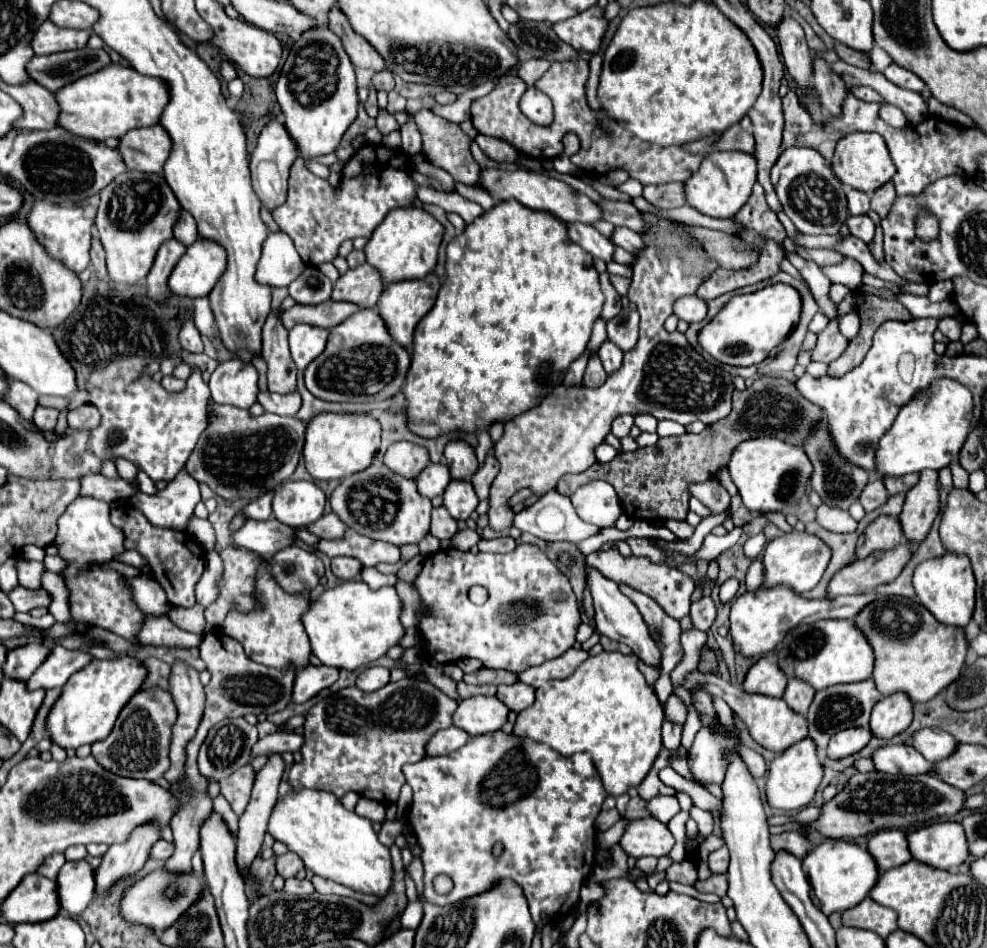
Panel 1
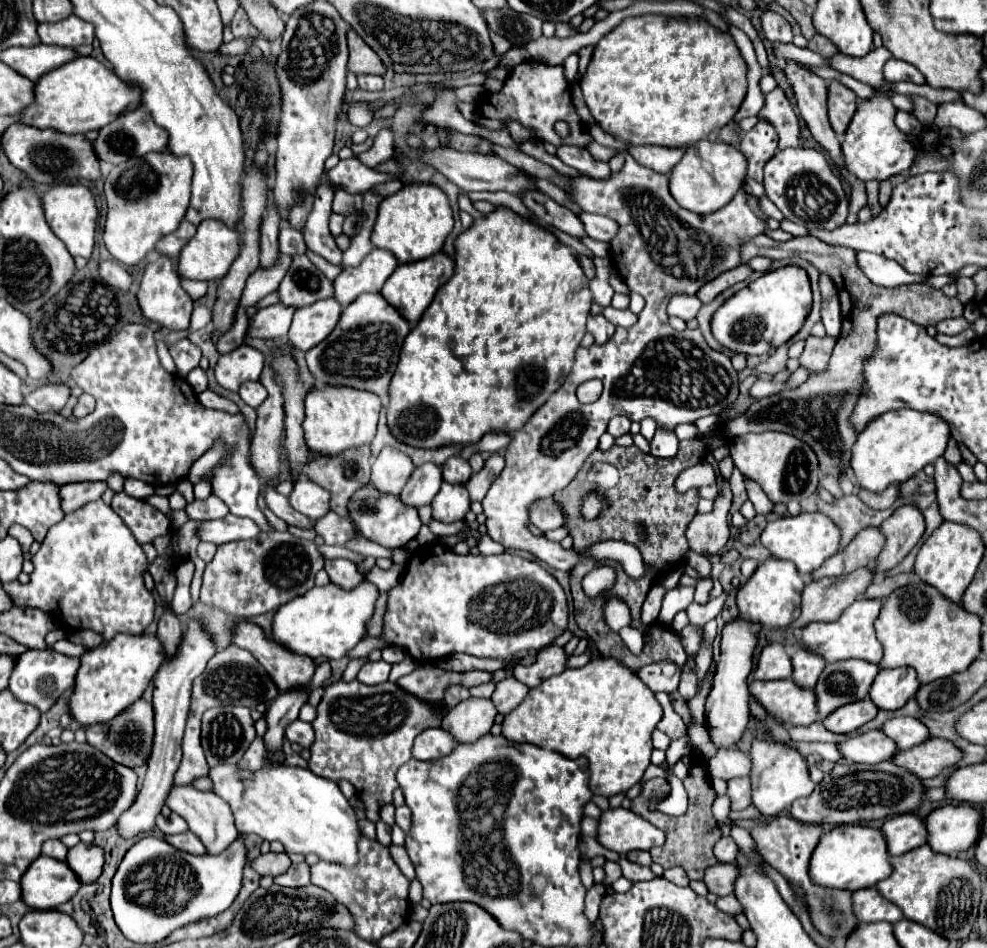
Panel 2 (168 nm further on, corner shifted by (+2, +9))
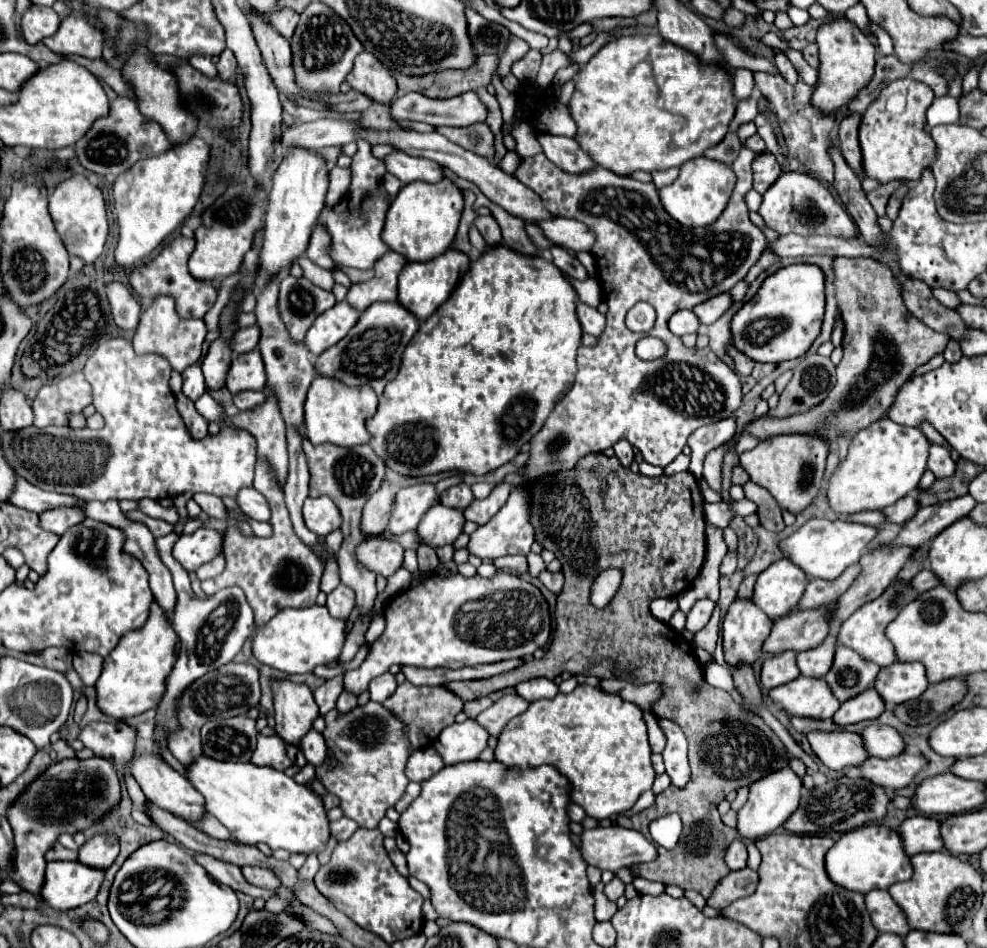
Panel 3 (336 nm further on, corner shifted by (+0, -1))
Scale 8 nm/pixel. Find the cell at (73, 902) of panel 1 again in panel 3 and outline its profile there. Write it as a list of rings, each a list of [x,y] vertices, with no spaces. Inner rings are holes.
[[[97,833],[83,847],[79,847],[79,861],[89,867],[109,869],[117,855],[119,855],[118,837],[111,833]]]

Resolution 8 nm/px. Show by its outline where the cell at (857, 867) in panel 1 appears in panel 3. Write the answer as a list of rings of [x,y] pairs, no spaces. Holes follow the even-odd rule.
[[[871,823],[869,827],[859,827],[857,831],[847,831],[829,849],[825,857],[825,867],[833,883],[849,889],[869,893],[873,889],[887,889],[897,881],[907,881],[913,875],[911,859],[905,857],[901,847],[901,835],[885,825]]]

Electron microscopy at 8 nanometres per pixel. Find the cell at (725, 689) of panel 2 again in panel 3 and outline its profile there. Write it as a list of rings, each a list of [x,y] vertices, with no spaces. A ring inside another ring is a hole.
[[[735,597],[723,621],[723,647],[729,665],[753,663],[761,655],[761,643],[771,631],[771,619],[751,601]]]

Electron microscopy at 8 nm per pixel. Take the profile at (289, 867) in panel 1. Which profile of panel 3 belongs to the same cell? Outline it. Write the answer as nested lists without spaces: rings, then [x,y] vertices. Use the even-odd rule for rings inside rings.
[[[241,867],[241,873],[251,885],[265,887],[265,889],[279,889],[279,881],[271,871],[265,871],[261,867]]]

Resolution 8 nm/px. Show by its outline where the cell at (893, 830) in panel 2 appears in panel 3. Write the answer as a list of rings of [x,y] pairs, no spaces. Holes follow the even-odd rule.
[[[915,815],[903,821],[899,827],[903,843],[905,843],[905,853],[909,857],[923,853],[923,851],[941,851],[943,849],[943,839],[939,831],[941,823],[931,817]]]

